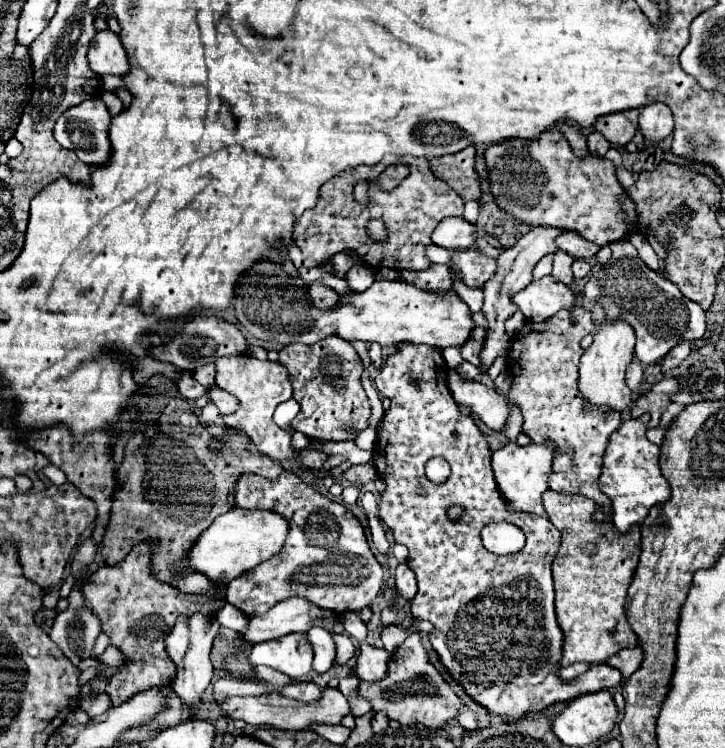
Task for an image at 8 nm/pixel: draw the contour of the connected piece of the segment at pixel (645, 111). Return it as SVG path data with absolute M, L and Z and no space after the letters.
M654 102L640 108L640 130L644 138L652 142L660 142L674 130L672 110L662 102Z

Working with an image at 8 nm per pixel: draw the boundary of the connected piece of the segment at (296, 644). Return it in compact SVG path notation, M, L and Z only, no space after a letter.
M288 634L280 640L252 646L250 664L270 666L290 678L300 678L312 670L312 646L304 634Z

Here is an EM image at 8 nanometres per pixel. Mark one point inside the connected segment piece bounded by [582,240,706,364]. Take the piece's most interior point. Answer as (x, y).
(655, 308)

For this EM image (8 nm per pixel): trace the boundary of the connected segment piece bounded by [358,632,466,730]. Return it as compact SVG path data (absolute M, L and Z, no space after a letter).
M418 632L410 634L404 640L404 644L396 648L396 652L390 658L384 678L376 682L362 680L358 684L358 696L368 700L374 712L384 712L388 718L398 720L404 726L422 724L432 730L444 728L444 724L448 724L462 710L466 710L466 704L456 696L454 688L448 682L440 680L440 672L428 660L428 652Z

